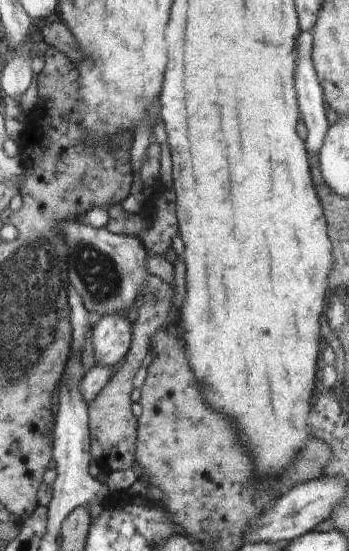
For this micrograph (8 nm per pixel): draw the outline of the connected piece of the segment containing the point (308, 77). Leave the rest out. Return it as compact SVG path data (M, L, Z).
M301 31L296 39L296 73L294 73L294 87L298 97L299 113L307 128L306 153L308 157L320 153L324 143L324 136L329 128L327 120L327 104L324 101L324 91L318 81L312 63L313 35L311 31Z

